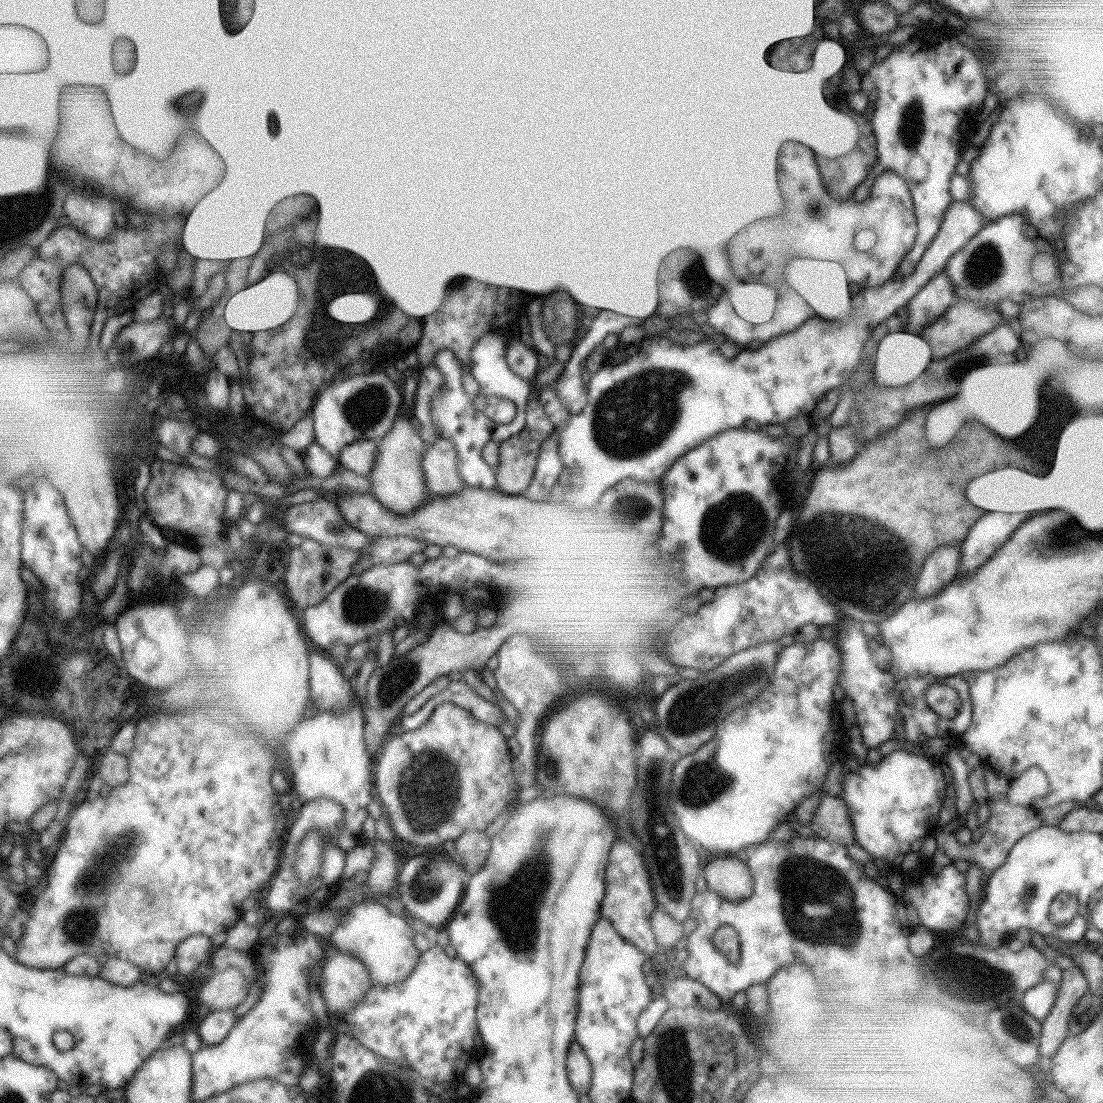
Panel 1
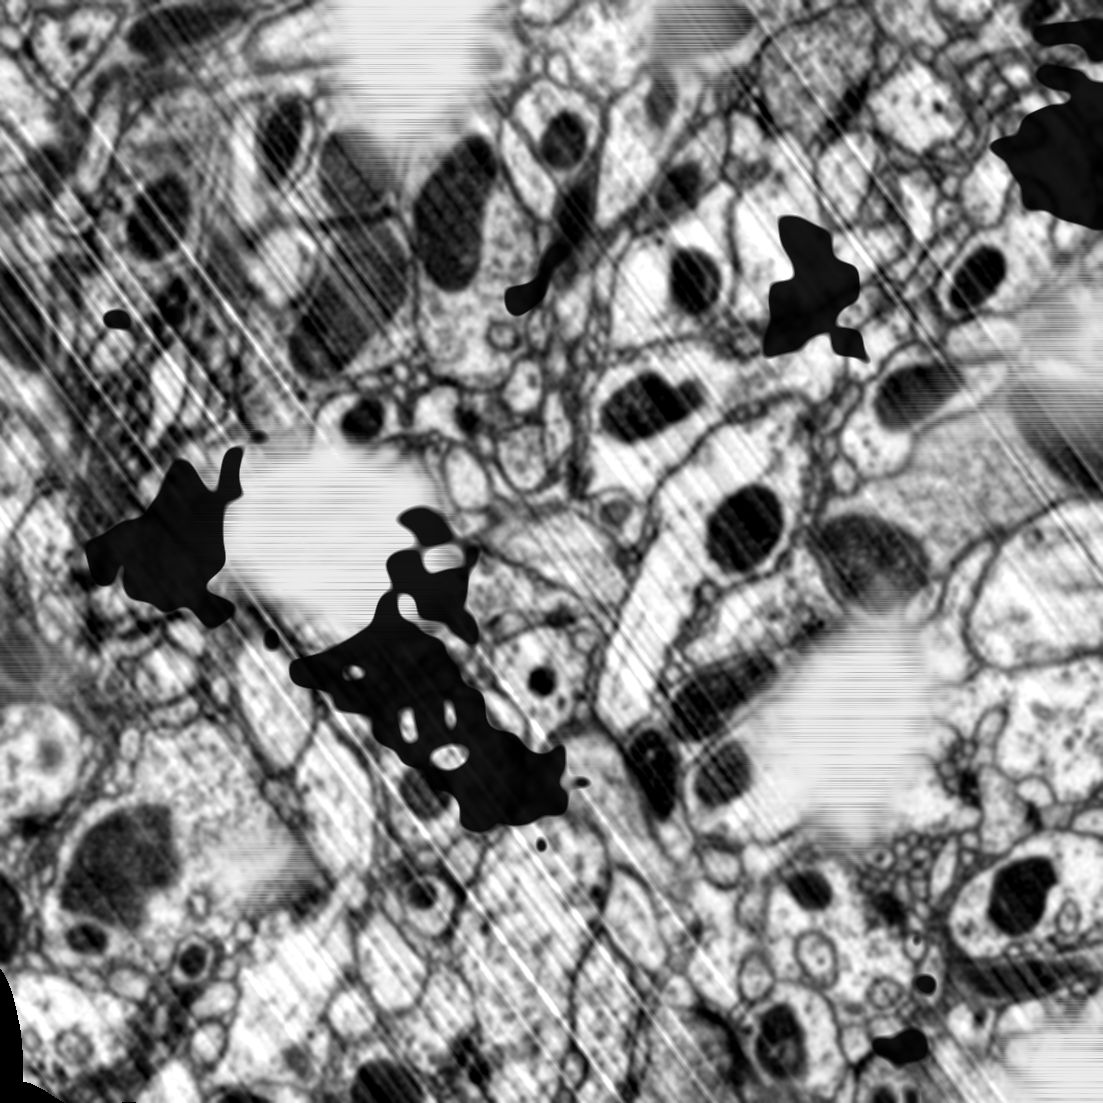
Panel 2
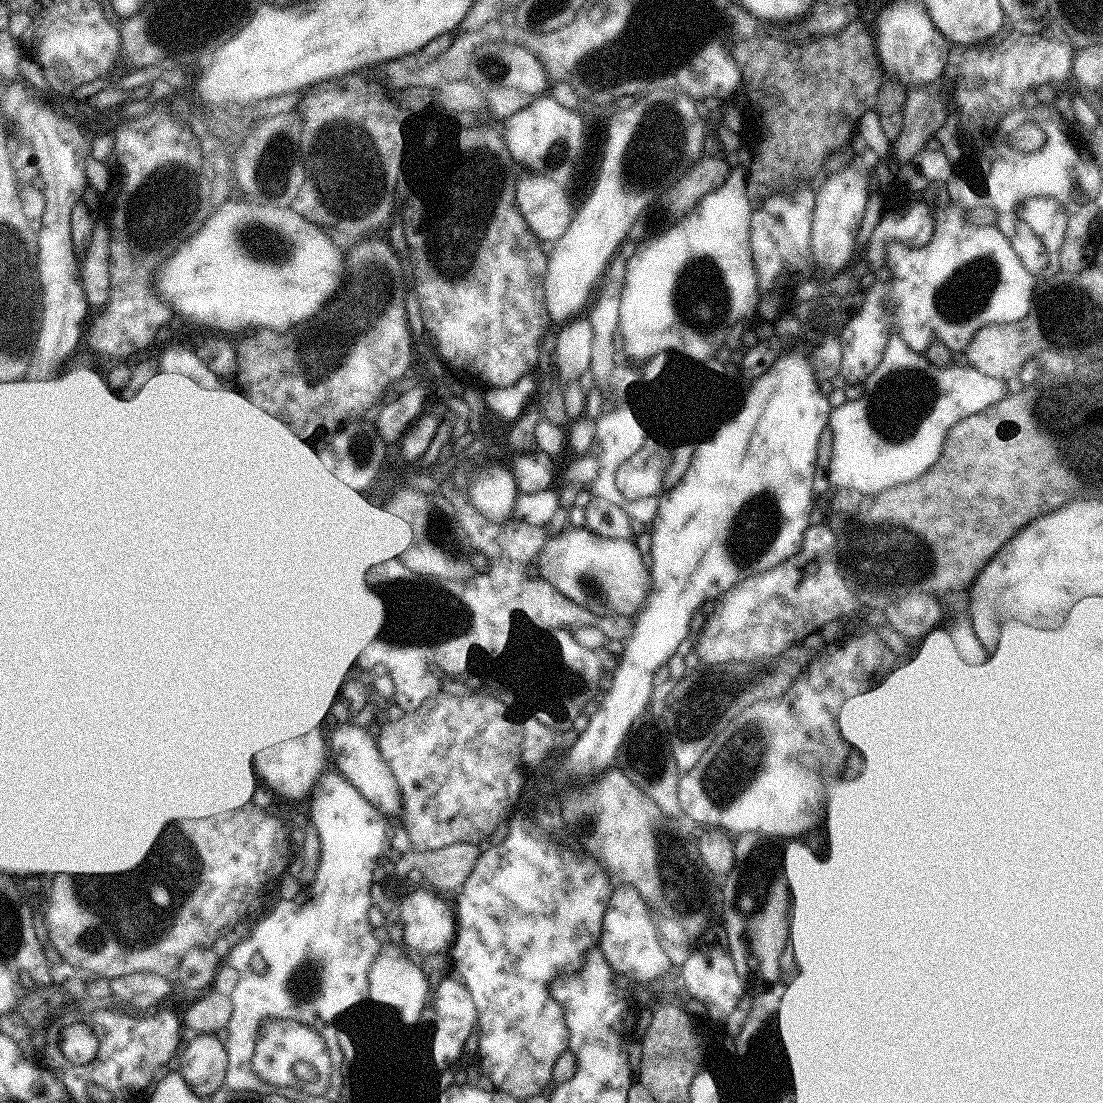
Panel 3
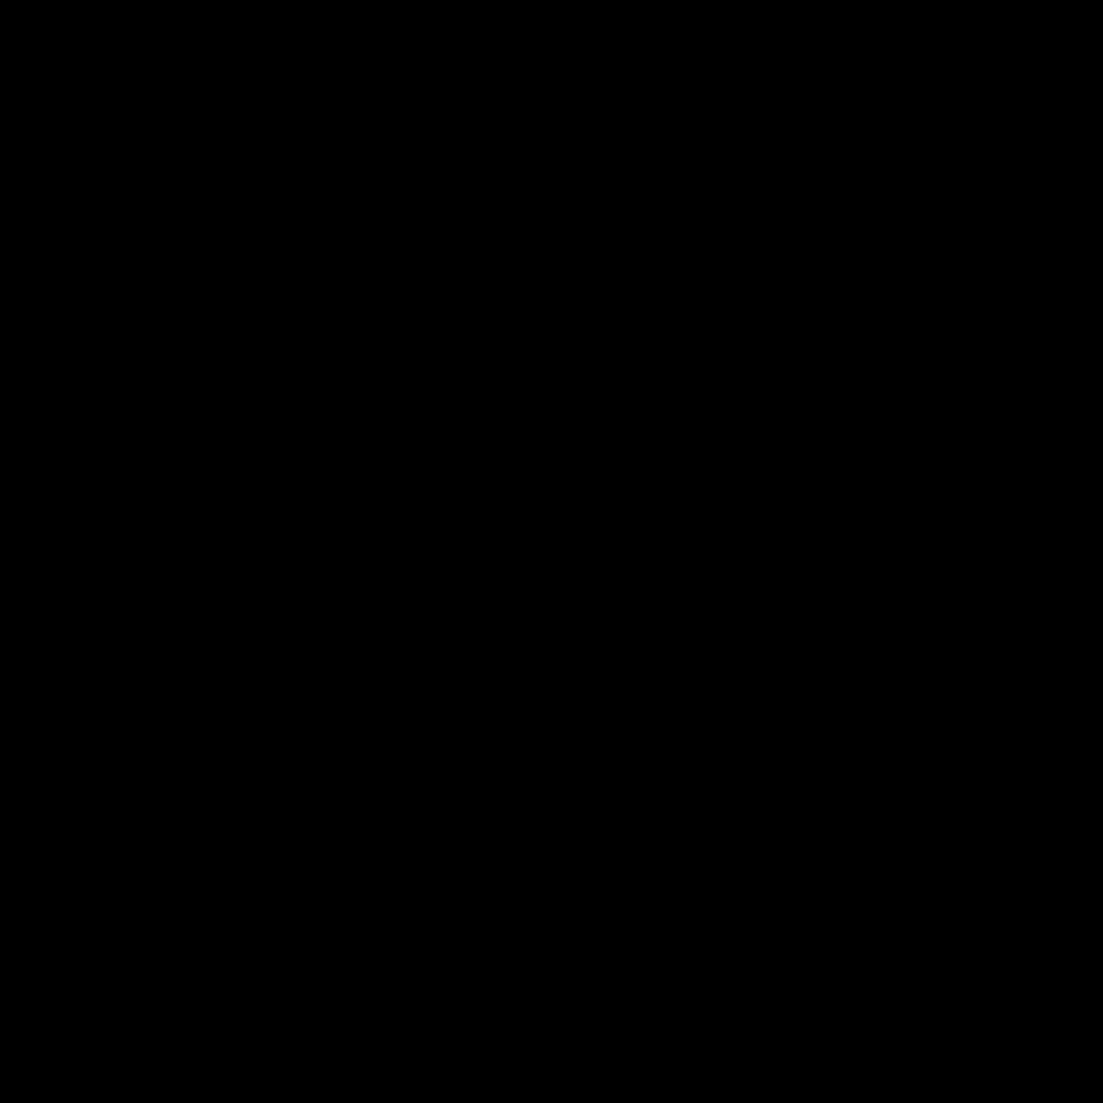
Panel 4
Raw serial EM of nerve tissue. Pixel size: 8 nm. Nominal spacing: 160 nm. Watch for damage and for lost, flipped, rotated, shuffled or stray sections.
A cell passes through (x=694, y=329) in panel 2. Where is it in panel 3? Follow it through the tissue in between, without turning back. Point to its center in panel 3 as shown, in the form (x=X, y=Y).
(x=681, y=291)

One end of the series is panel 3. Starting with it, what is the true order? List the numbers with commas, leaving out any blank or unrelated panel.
3, 2, 1

